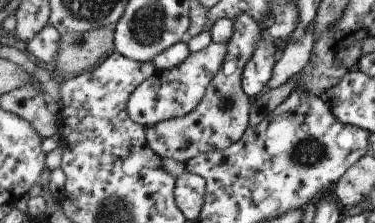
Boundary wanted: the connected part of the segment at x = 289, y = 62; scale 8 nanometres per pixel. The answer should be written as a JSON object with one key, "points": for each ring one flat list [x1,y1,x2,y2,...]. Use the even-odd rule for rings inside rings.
{"points":[[312,23,300,41,290,39,283,48,274,67,272,79,268,82,268,88,280,87,288,83,297,71,303,71,312,59,314,44,314,23]]}

